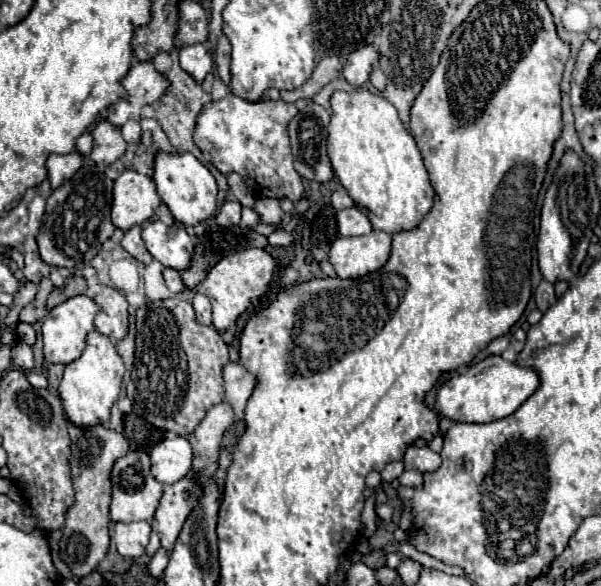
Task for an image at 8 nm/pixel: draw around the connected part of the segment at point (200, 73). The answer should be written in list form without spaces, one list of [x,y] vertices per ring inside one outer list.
[[[206,44],[184,46],[180,48],[180,66],[186,70],[198,84],[204,82],[208,74],[214,72],[214,58]]]

